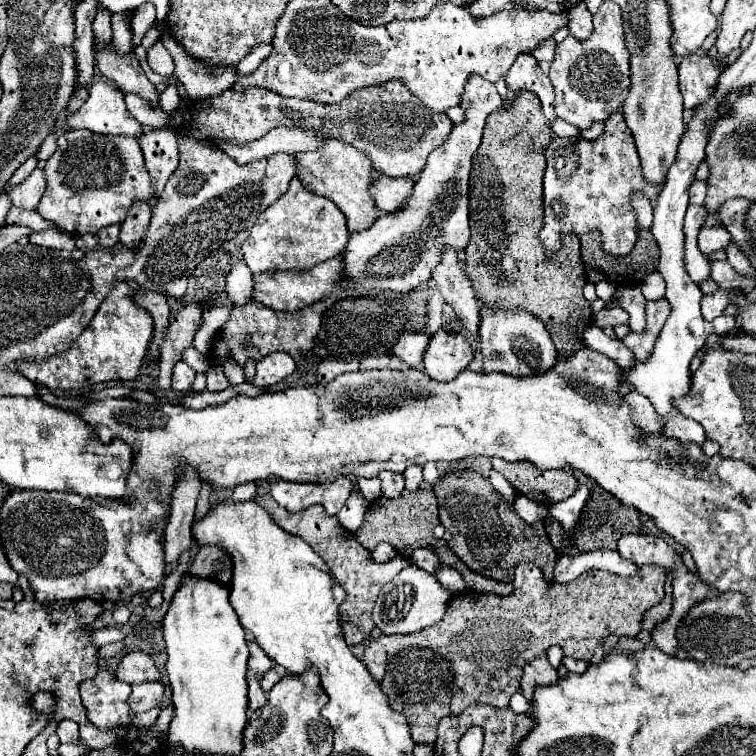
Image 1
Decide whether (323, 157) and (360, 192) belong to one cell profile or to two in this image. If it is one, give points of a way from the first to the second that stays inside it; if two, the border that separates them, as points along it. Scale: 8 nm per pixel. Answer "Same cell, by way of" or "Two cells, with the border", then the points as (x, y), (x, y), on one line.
Same cell, by way of (337, 179)

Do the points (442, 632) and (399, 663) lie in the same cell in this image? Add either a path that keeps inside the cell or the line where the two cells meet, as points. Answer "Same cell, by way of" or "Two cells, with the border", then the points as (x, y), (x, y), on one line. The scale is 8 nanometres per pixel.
Two cells, with the border (380, 683), (384, 677), (389, 657), (394, 656), (396, 652), (407, 647), (431, 648), (452, 665), (452, 670), (454, 671), (452, 693)

